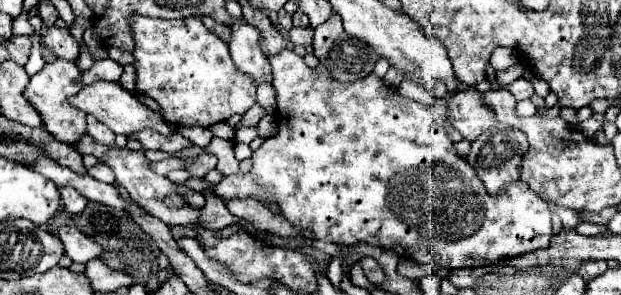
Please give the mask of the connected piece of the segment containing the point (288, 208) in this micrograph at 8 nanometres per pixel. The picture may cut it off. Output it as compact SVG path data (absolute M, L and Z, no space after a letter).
M288 48L270 56L270 64L282 124L278 124L278 134L264 140L252 154L254 164L248 174L226 176L214 188L218 196L278 202L290 224L300 230L312 230L322 242L346 246L366 242L392 250L398 256L408 256L420 264L434 262L448 268L472 268L548 248L552 238L548 204L522 180L508 184L500 196L490 196L474 168L456 154L442 126L446 120L444 100L434 108L426 108L402 96L374 74L356 82L330 80L318 70L308 68Z

